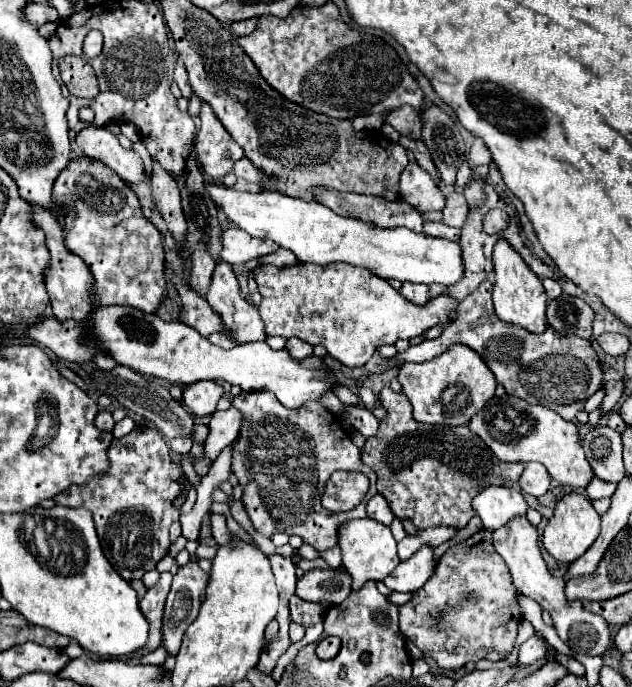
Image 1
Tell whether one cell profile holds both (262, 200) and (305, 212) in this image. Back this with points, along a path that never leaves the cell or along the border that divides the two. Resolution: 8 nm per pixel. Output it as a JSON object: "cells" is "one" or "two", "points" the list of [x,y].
{"cells":"one","points":[[268,210]]}

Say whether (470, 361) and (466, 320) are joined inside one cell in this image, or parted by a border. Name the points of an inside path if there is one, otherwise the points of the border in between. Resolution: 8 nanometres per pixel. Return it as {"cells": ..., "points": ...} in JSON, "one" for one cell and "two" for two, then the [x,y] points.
{"cells":"two","points":[[401,366],[405,363],[431,361],[431,359],[445,353],[451,345],[463,344],[479,354],[485,365],[493,372],[498,384]]}

